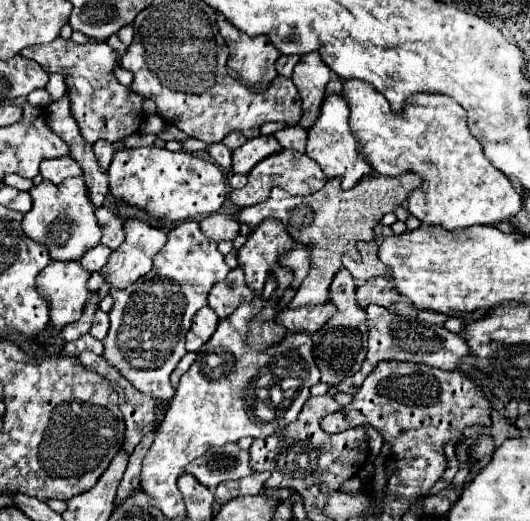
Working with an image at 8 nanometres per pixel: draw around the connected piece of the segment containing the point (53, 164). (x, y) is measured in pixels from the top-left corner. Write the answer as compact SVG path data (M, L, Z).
M57 157L57 159L45 159L41 163L41 175L43 179L51 183L61 183L67 177L81 175L81 167L71 157Z

